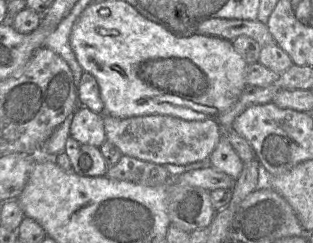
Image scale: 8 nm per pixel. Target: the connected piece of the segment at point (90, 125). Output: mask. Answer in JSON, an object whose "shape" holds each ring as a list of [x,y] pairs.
{"shape":[[[79,107],[74,112],[70,136],[82,144],[100,148],[107,141],[103,115],[92,112],[87,107]]]}

